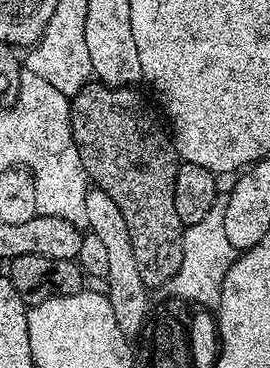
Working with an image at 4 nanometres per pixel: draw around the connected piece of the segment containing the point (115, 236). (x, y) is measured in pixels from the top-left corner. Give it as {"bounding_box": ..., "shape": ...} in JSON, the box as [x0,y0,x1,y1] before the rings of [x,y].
{"bounding_box":[87,189,151,337],"shape":[[[91,189],[87,193],[87,227],[92,235],[99,237],[108,254],[107,277],[103,283],[104,286],[109,286],[107,296],[119,329],[128,337],[140,336],[143,324],[151,314],[150,292],[143,277],[139,277],[139,268],[135,266],[135,249],[131,249],[131,233],[127,233],[127,221],[123,221],[119,205],[115,205],[115,201],[111,201],[105,191]]]}

